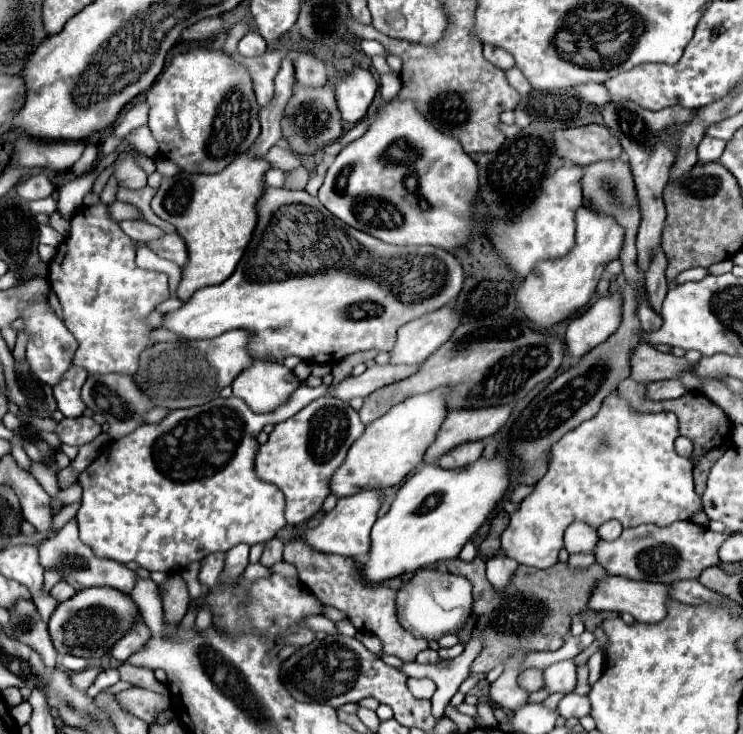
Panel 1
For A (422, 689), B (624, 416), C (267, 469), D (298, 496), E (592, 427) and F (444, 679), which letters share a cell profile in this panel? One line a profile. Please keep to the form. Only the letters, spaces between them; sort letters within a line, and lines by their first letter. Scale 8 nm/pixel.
A
B E
C D
F

